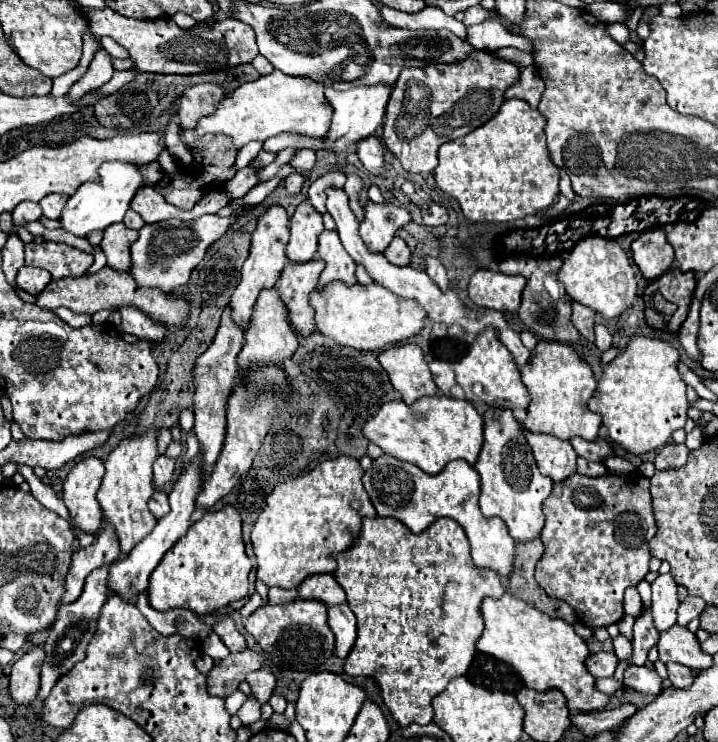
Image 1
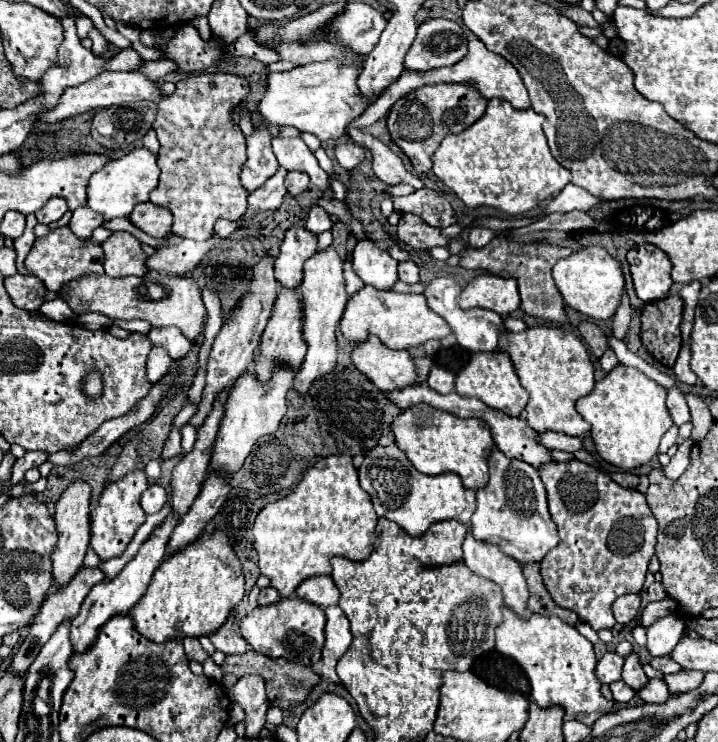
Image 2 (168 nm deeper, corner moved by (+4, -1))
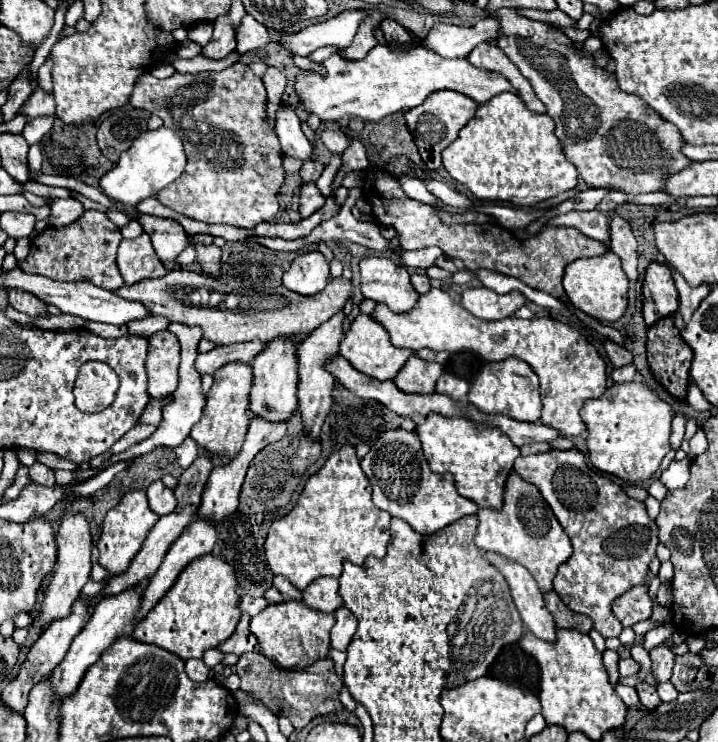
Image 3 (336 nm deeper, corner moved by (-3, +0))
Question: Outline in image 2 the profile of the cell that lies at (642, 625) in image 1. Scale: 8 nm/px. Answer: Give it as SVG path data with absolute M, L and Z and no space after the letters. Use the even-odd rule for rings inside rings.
M630 652L626 656L626 662L624 662L624 670L622 670L622 678L624 682L632 688L632 690L638 690L646 684L648 676L644 674L642 670L642 664L640 664L640 656L636 652Z

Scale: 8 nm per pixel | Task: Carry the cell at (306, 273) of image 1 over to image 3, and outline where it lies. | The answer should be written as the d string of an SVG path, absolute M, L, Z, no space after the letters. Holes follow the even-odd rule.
M279 337L269 341L267 351L253 361L253 387L249 393L249 411L271 423L287 423L297 411L297 371L295 371L295 345Z

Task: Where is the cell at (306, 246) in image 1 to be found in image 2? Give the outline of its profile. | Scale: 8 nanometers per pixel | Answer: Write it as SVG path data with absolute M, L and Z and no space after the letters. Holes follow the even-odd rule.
M300 222L292 224L284 234L284 242L274 264L276 280L288 288L298 286L302 280L302 266L306 258L316 252L316 246L318 246L316 234L306 230L306 226Z

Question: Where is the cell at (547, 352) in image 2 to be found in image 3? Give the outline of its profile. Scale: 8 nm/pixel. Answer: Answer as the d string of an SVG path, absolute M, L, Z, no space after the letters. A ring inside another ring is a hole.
M431 289L427 295L421 295L417 307L413 307L407 315L393 313L387 305L379 303L373 317L387 327L395 347L405 347L411 351L427 347L435 353L475 351L487 363L505 361L509 357L525 361L541 379L541 423L557 429L563 437L575 437L587 431L581 423L579 411L587 399L601 397L607 389L607 365L599 351L577 329L549 317L535 317L529 321L517 317L507 317L503 321L481 321L455 303L443 289Z

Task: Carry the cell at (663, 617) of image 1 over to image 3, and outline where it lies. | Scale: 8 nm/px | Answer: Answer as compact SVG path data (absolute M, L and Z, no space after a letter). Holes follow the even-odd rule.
M657 645L655 649L649 651L649 657L651 657L651 669L653 669L653 675L657 679L657 685L669 681L671 669L675 663L675 655L671 653L671 647L669 645Z

